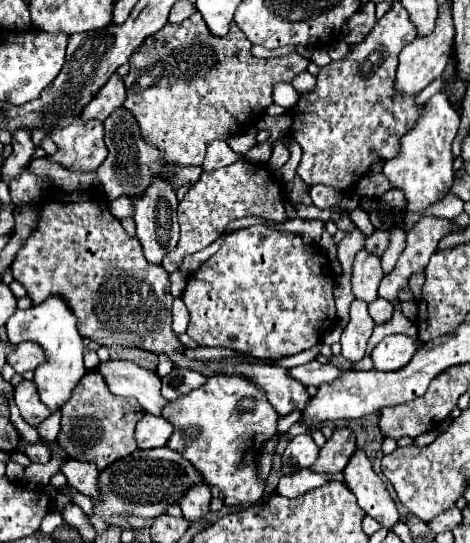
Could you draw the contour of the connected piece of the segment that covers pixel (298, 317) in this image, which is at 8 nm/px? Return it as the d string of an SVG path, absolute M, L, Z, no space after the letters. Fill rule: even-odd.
M250 226L232 232L222 248L188 276L182 300L190 312L186 334L200 346L222 346L254 358L284 358L316 346L336 322L334 272L318 244L304 244L300 234Z

